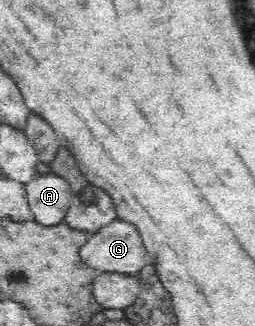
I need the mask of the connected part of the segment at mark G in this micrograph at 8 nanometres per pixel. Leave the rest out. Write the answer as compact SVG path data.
M118 219L105 225L102 229L94 233L94 235L90 235L88 243L80 249L80 255L82 255L82 261L88 267L96 269L98 273L114 272L132 276L136 275L144 265L152 263L152 257L148 255L144 243L140 239L138 228Z

